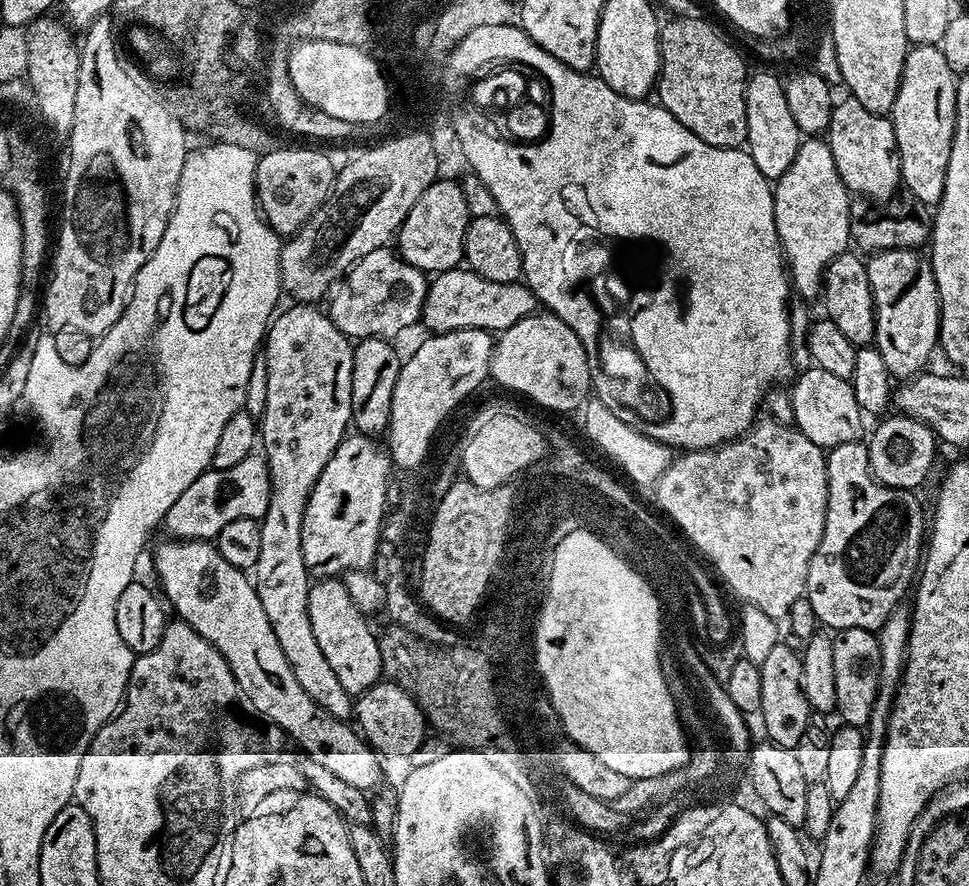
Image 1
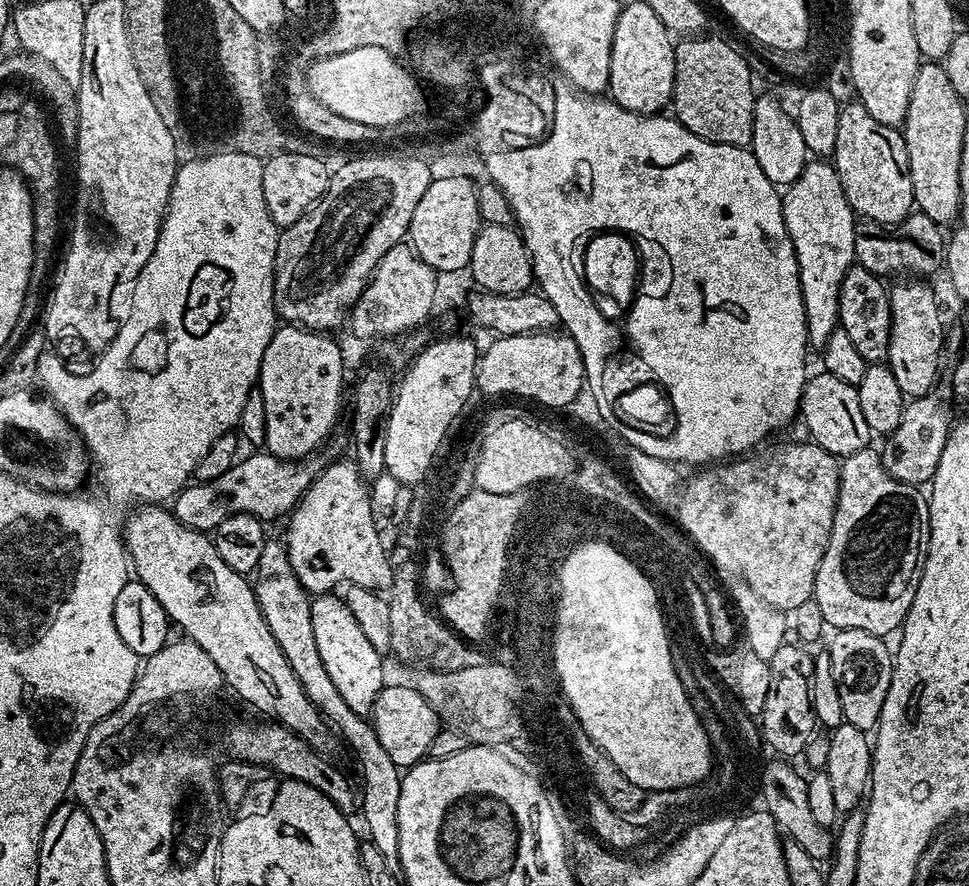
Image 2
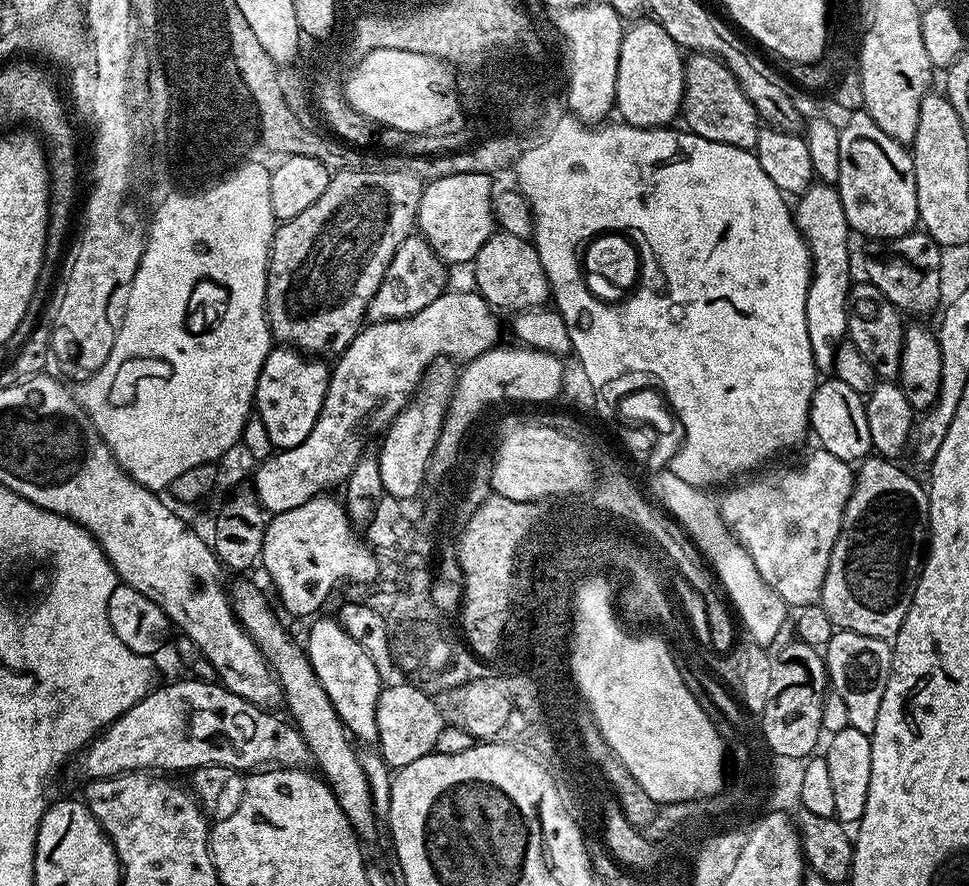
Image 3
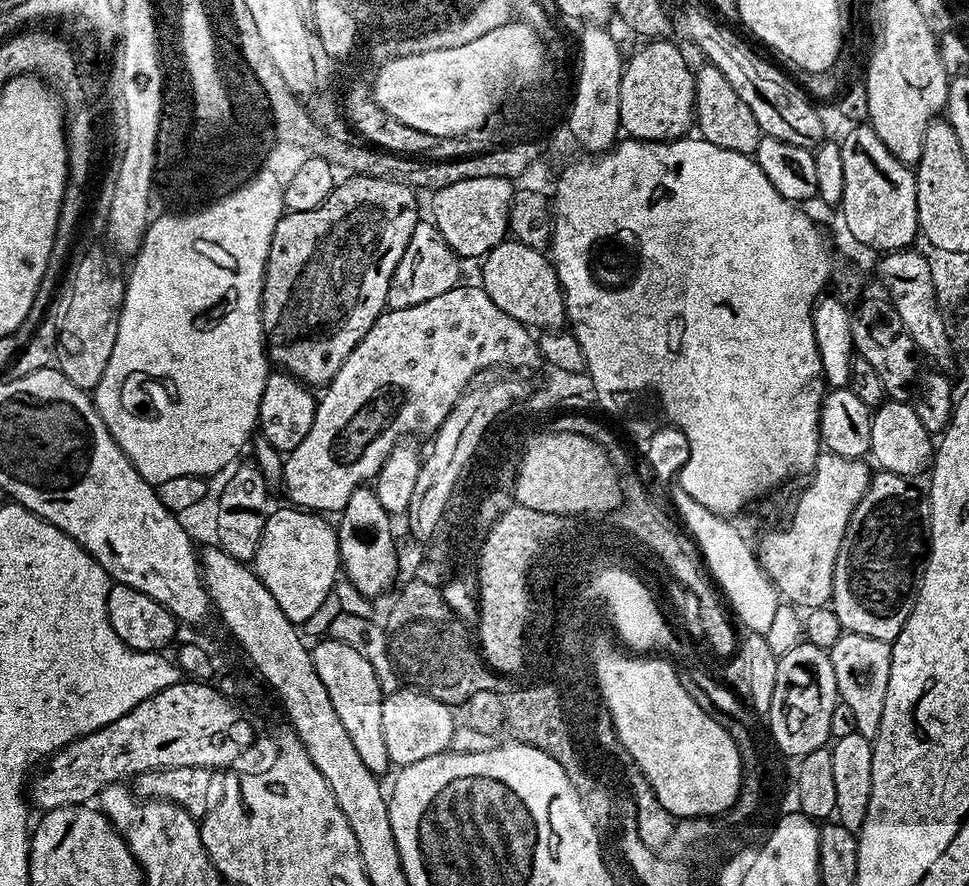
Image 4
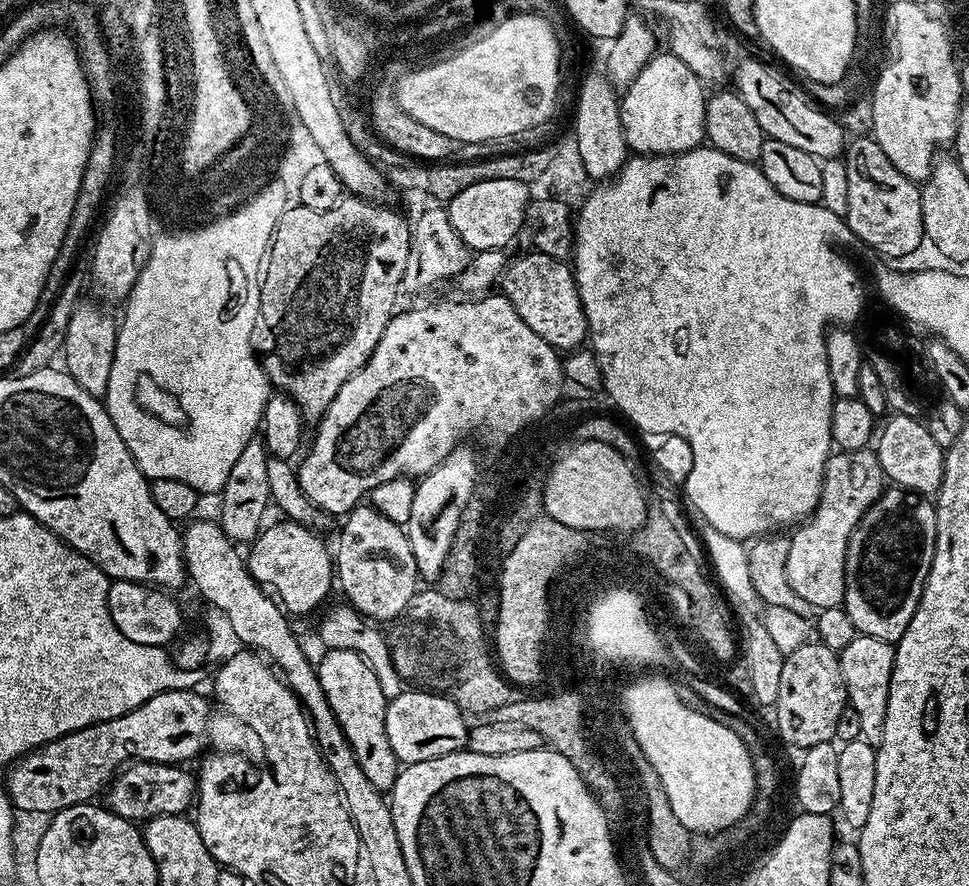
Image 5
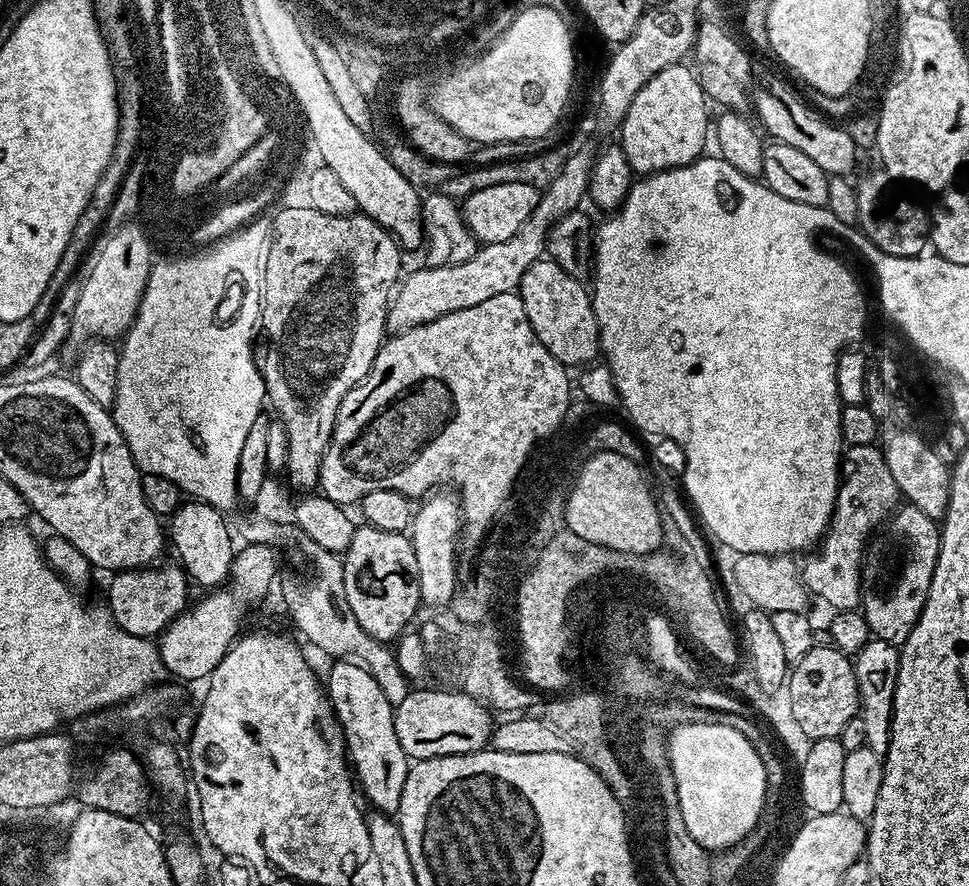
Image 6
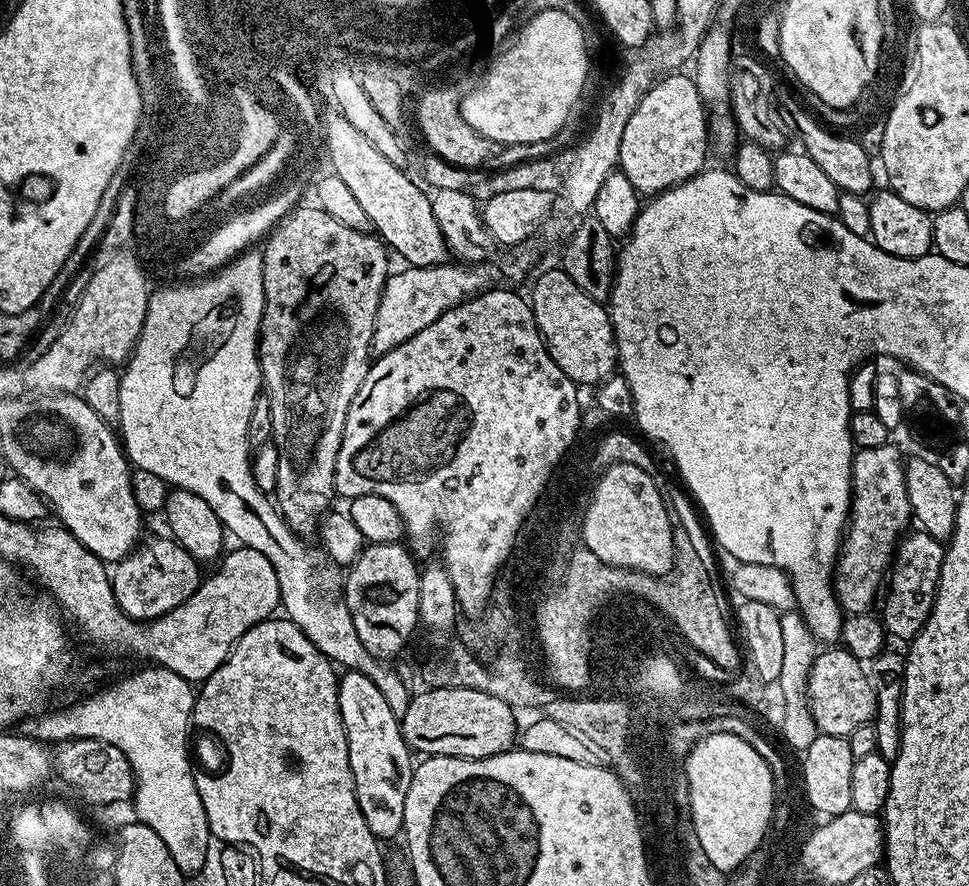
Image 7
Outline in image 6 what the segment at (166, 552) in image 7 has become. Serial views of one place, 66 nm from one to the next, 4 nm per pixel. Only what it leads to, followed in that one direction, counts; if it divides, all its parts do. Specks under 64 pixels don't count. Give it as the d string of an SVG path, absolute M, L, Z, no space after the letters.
M175 563L168 564L165 568L161 566L145 566L143 568L133 568L127 572L117 572L111 577L108 584L108 600L106 607L116 620L116 625L126 634L131 636L142 636L145 638L156 638L163 633L164 629L189 607L188 588L190 581L187 572Z

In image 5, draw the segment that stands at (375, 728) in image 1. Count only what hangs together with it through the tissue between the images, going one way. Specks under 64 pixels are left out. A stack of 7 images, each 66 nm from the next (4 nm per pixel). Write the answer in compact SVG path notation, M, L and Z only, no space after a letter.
M405 690L398 698L388 701L386 738L390 738L390 750L394 750L396 759L407 766L461 751L467 745L470 729L469 722L464 719L465 713L453 700L435 696L432 692Z

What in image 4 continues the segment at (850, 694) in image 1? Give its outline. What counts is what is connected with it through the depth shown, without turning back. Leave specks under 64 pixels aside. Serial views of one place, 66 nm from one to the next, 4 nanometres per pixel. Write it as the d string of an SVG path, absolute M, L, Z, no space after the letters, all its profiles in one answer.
M841 631L838 642L828 649L834 666L834 682L838 682L840 703L850 706L854 713L854 726L862 738L873 741L882 722L882 706L886 706L886 685L890 682L892 645L887 640L866 638L866 634Z

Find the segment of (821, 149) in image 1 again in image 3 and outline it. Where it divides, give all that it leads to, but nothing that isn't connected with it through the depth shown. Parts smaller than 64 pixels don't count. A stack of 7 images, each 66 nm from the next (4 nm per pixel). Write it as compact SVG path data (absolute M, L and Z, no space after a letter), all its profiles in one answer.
M814 182L805 192L799 193L797 200L800 201L794 204L796 228L812 255L812 277L806 290L806 334L810 334L810 354L814 354L817 373L828 374L834 366L834 354L838 354L838 346L848 334L848 290L854 283L854 277L848 273L852 268L852 260L848 257L850 229L846 222L846 210L842 210L842 198L833 185Z

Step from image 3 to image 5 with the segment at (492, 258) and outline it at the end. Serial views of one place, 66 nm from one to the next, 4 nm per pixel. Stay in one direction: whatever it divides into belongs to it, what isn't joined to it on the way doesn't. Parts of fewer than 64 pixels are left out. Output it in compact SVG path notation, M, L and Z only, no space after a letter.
M528 250L517 260L509 259L502 277L502 295L511 302L514 310L518 310L518 318L522 318L538 338L561 353L579 349L583 345L580 343L588 340L588 323L576 289L576 277L565 261L535 250Z

